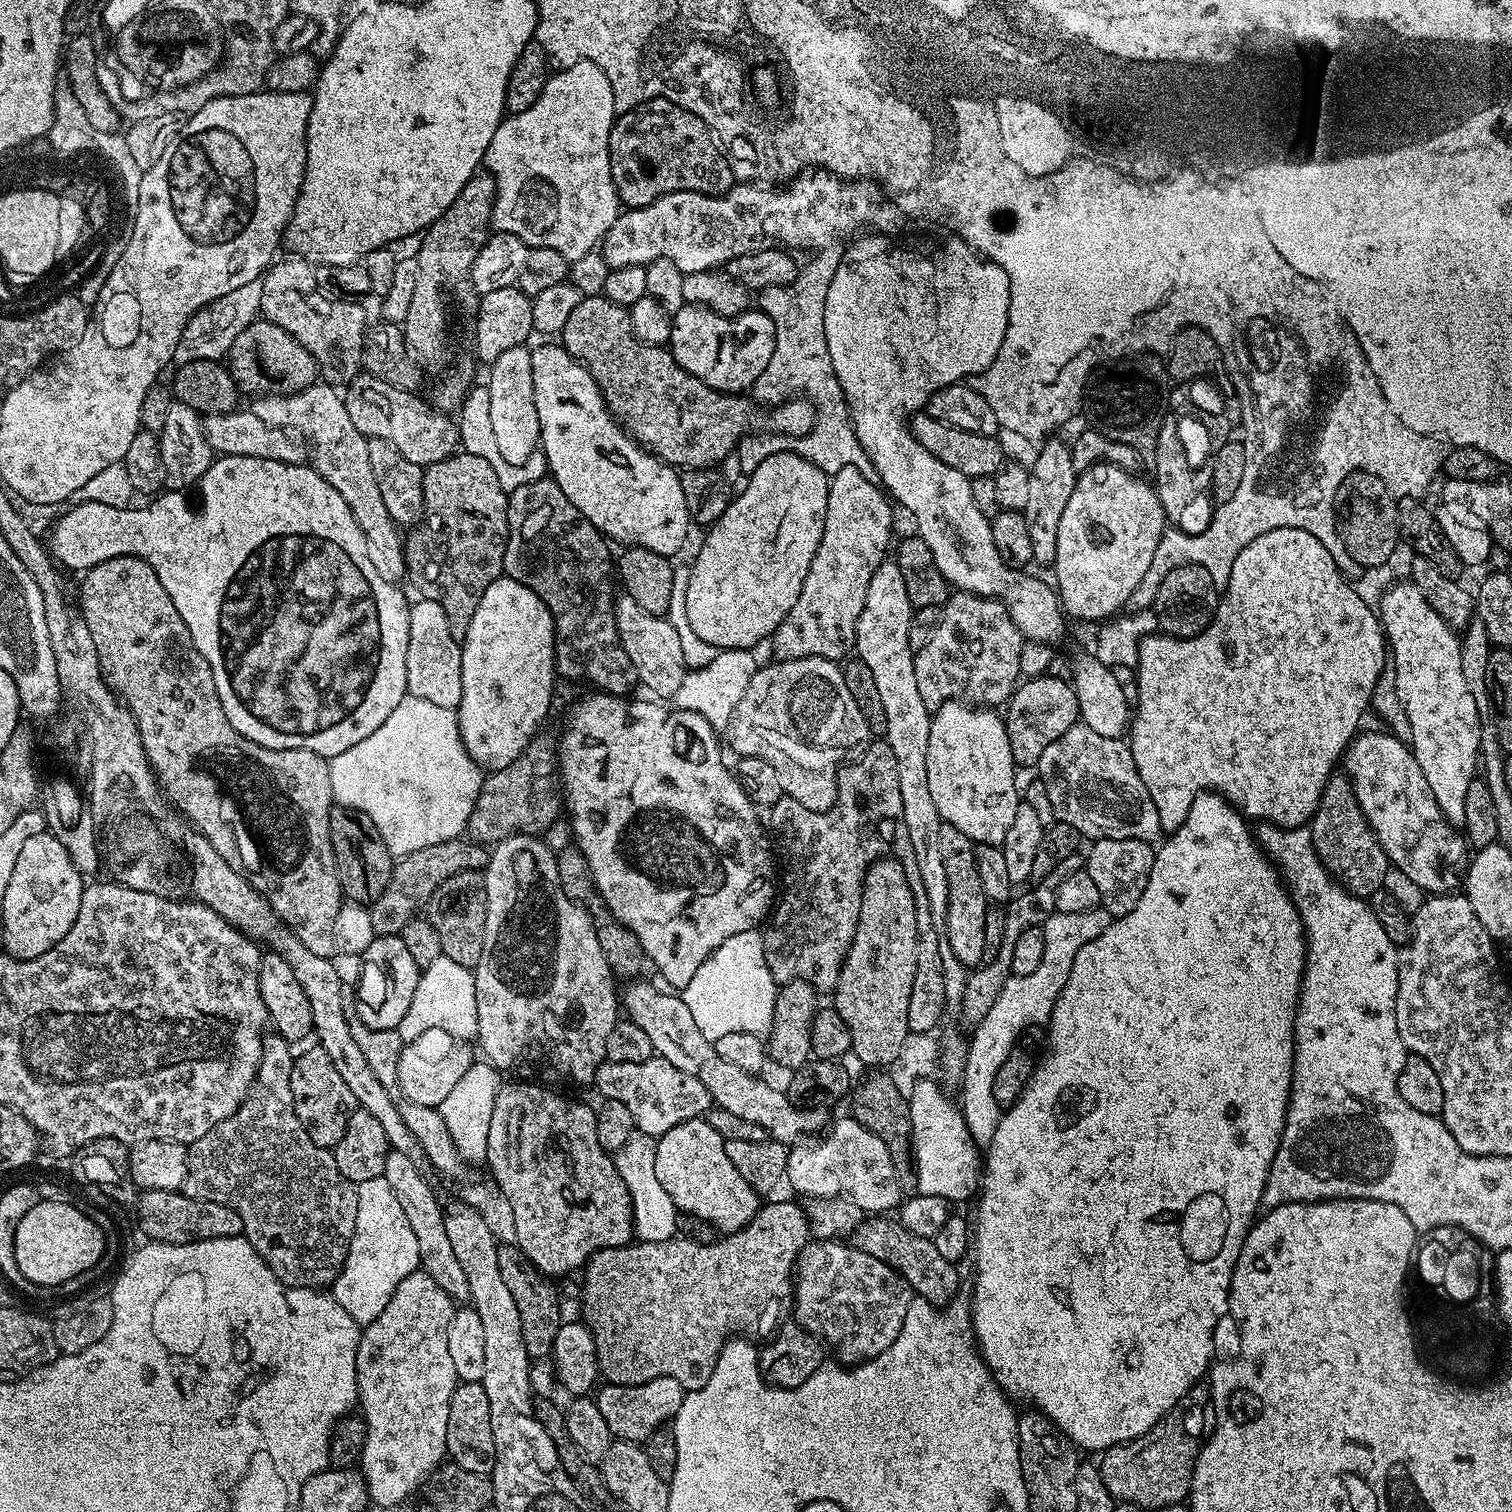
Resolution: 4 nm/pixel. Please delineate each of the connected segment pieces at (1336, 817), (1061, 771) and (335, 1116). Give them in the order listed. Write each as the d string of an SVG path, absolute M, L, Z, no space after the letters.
M1333 774L1328 777L1320 804L1311 818L1310 827L1318 858L1330 875L1343 884L1353 896L1371 898L1384 886L1384 879L1390 867L1388 856L1376 841L1368 819L1362 814L1358 798L1352 789L1352 781L1347 775Z
M1078 722L1070 726L1070 730L1066 730L1066 734L1058 738L1058 742L1050 742L1050 746L1042 750L1038 771L1039 780L1046 786L1046 794L1050 794L1050 806L1054 806L1057 821L1074 826L1081 837L1089 841L1134 838L1152 842L1156 835L1161 835L1158 810L1154 810L1154 798L1150 798L1138 774L1138 766L1134 766L1132 749L1123 739L1106 738L1090 730L1090 726Z
M312 1046L293 1059L290 1094L294 1094L294 1110L304 1123L306 1134L310 1134L318 1146L335 1149L336 1144L342 1142L342 1134L346 1134L346 1122L350 1122L350 1114L357 1103L346 1082L342 1082L342 1074L338 1074L334 1062L330 1062L330 1054L326 1054L326 1050Z

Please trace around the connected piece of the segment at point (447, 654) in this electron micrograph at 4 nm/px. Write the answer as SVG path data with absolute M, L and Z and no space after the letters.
M417 599L409 607L410 642L406 646L406 686L407 695L423 698L453 710L462 702L462 647L461 641L450 634L450 622L446 622L446 610L438 602Z

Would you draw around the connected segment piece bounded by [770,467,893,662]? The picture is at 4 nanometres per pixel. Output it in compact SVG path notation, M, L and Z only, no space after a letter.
M854 467L831 473L822 542L818 542L814 562L810 562L806 582L802 582L798 602L790 606L790 614L782 618L770 637L776 660L817 656L840 662L853 651L858 614L862 614L862 606L866 606L870 578L874 578L874 570L878 570L880 563L889 555L893 543L893 505L883 487L866 473Z

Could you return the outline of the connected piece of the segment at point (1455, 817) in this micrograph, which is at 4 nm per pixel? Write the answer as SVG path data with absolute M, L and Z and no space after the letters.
M1411 582L1392 584L1381 594L1378 619L1390 649L1391 667L1396 671L1397 698L1409 719L1411 750L1418 766L1422 766L1422 774L1426 774L1426 786L1430 786L1430 794L1434 794L1434 802L1438 802L1444 817L1451 824L1463 826L1466 822L1466 790L1470 790L1470 782L1477 775L1481 759L1482 717L1478 714L1474 694L1470 694L1470 686L1466 686L1466 678L1462 675L1460 636L1444 621L1442 614L1422 598L1422 590Z

